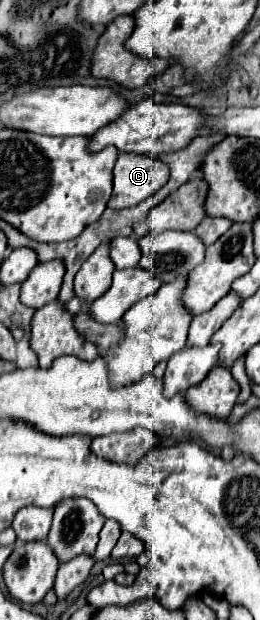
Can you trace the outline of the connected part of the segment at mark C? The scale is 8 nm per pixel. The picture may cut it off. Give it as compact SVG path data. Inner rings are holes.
M120 153L114 167L114 193L110 199L112 209L138 205L166 185L170 169L158 157Z

